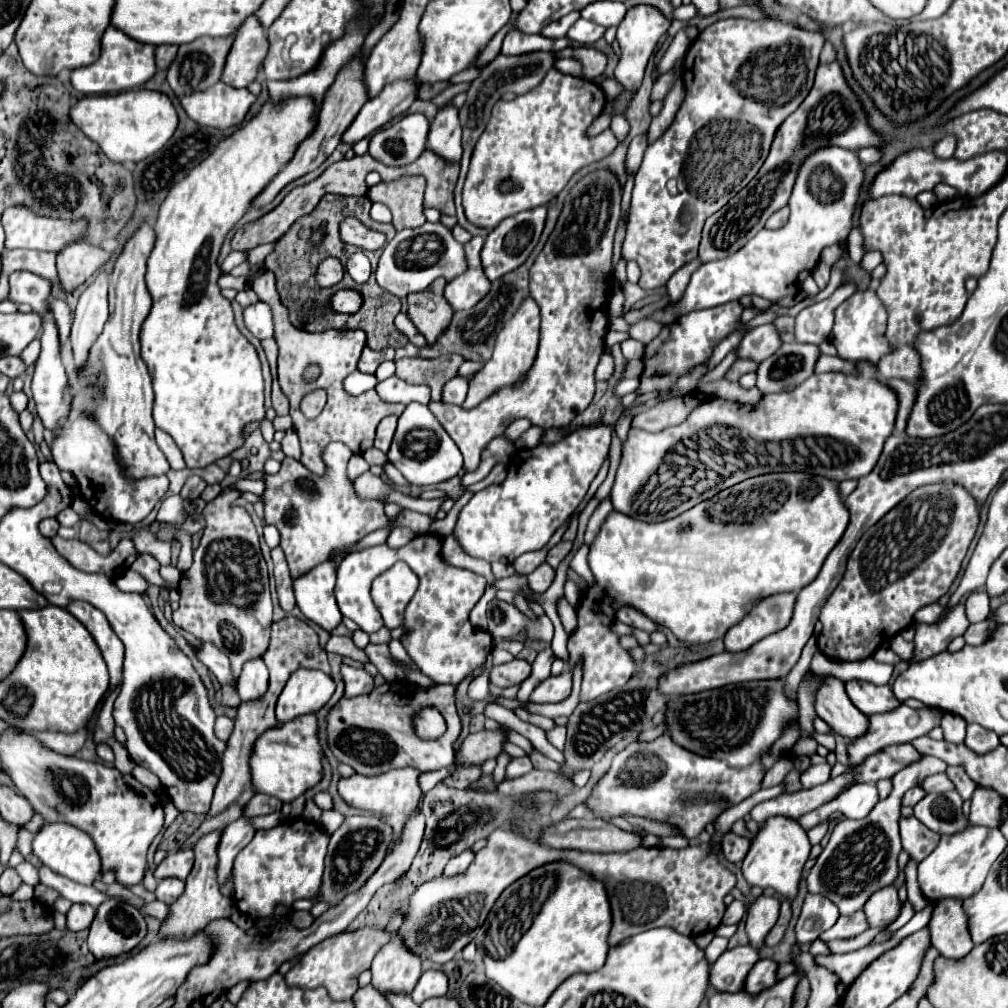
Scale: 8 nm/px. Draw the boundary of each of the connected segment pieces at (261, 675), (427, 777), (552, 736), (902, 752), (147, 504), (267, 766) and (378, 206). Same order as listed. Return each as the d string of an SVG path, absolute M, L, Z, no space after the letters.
M251 659L249 663L245 663L237 683L237 693L241 701L261 697L267 689L267 681L269 681L269 675L267 675L267 667L263 659Z
M439 769L439 771L429 771L429 773L421 773L421 779L419 779L419 787L423 793L427 793L429 789L435 787L437 781L443 781L447 779L449 775L453 775L451 769Z
M555 727L551 731L547 731L547 741L557 747L557 749L563 749L565 745L565 727Z
M903 743L903 745L889 745L875 755L871 755L865 765L857 771L857 781L859 783L869 783L869 781L879 781L879 779L891 779L897 771L909 767L909 763L917 763L921 755L915 751L913 745Z
M85 415L79 417L73 425L61 424L60 434L55 435L51 443L51 455L59 469L73 473L83 499L93 507L93 511L111 521L123 521L131 525L143 521L169 487L167 475L145 479L123 477L121 467L117 467L115 461L113 443L91 419L85 419Z
M299 715L297 719L285 723L283 727L273 727L253 743L253 751L249 757L251 783L255 793L265 793L271 797L289 803L303 795L307 789L319 783L321 779L321 763L319 763L321 747L317 741L317 723L315 715Z
M373 203L370 209L371 219L381 221L381 223L389 223L392 221L392 213L390 209L382 203Z

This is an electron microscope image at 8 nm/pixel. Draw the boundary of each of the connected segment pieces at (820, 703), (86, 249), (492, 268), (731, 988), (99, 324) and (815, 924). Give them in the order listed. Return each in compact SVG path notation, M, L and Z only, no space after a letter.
M825 677L823 687L815 701L817 715L835 731L847 739L859 739L869 727L869 717L863 715L847 697L845 683L835 677Z
M73 243L57 253L57 271L61 287L71 291L85 283L111 259L111 251L105 251L91 243Z
M535 207L535 209L529 209L529 211L521 211L521 213L517 213L509 219L503 219L489 233L489 237L483 245L483 251L481 251L483 271L485 271L489 281L499 279L501 275L507 275L509 271L515 271L517 267L521 267L521 263L527 261L527 257L531 255L531 251L539 243L539 237L541 237L543 225L545 225L545 217L547 217L547 207Z
M749 945L727 949L711 967L711 987L715 991L739 993L745 989L745 979L753 969L753 963L757 963L757 957L759 953Z
M99 273L97 279L79 297L75 319L71 327L71 345L77 367L83 367L87 353L101 333L107 321L107 273Z
M807 895L795 927L797 941L799 943L815 941L823 931L833 927L837 919L839 911L829 899L825 899L823 895Z

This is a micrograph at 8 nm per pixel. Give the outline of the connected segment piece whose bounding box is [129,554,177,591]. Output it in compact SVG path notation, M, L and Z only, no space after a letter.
M139 554L136 561L129 568L140 573L150 584L166 588L169 591L177 589L177 586L168 583L161 577L159 562L149 554Z

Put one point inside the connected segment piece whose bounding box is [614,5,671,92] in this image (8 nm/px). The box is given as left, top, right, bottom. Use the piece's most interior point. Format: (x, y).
(644, 25)

